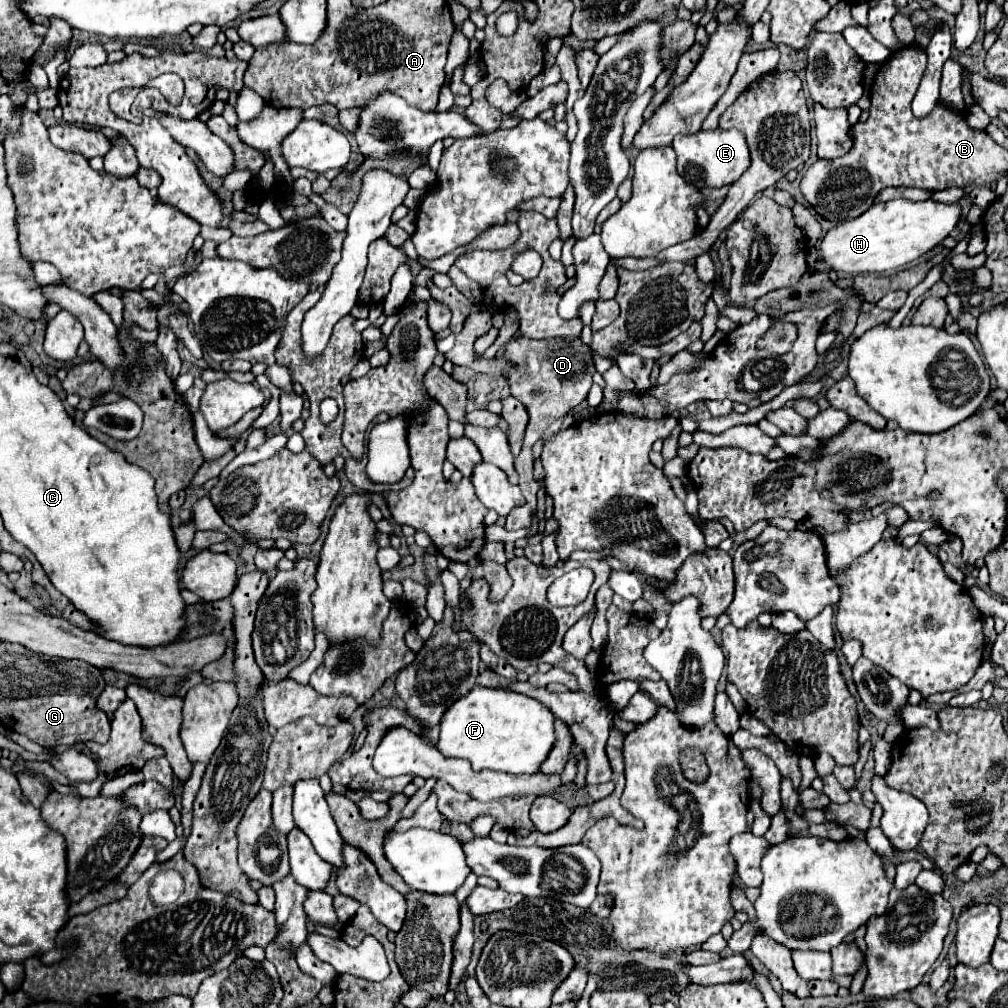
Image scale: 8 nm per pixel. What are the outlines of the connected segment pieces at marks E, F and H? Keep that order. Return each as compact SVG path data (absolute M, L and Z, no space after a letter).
M718 127L712 131L698 131L694 135L678 135L672 141L672 149L676 151L678 173L682 175L682 179L690 185L698 185L700 189L730 185L750 165L746 139L736 129L724 131Z
M474 685L442 715L436 749L446 757L468 759L474 771L490 769L512 775L536 773L554 745L554 715L540 701L522 693Z
M888 201L872 205L856 219L842 221L820 239L820 263L842 273L892 271L916 261L920 255L944 241L960 219L960 207L928 201Z

